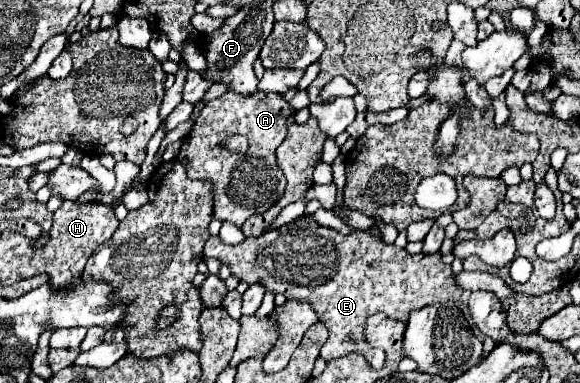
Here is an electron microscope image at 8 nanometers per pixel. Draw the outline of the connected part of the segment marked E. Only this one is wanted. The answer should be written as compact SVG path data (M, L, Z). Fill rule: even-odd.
M299 217L287 225L271 229L269 233L257 239L245 239L237 245L225 245L221 239L209 237L205 243L205 257L215 257L221 263L227 263L241 281L263 283L273 293L283 293L287 299L301 299L313 305L319 315L319 321L329 329L329 339L321 349L321 357L331 361L349 353L367 355L369 345L363 339L365 319L373 313L385 313L391 319L407 321L413 309L421 309L439 301L459 301L461 289L453 281L451 265L441 263L441 255L409 255L405 249L375 241L365 231L353 231L351 235L341 235L335 229L321 227L313 217Z

